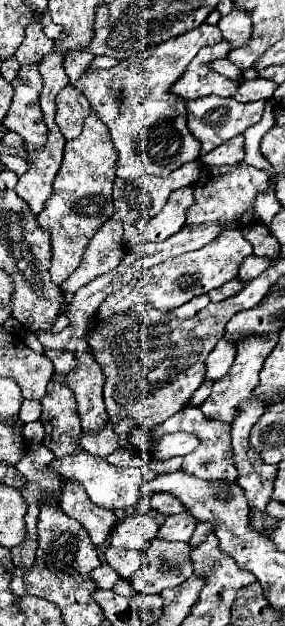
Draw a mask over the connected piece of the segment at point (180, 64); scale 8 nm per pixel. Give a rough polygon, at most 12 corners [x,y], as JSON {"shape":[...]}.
{"shape":[[199,26],[73,86],[107,124],[125,180],[201,156],[169,94],[203,46]]}

